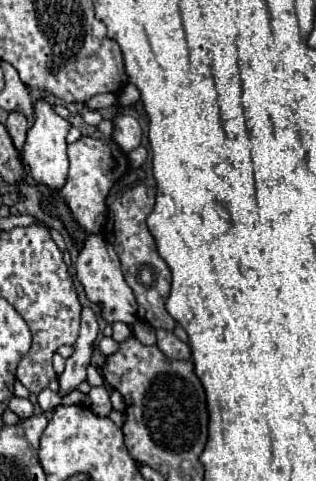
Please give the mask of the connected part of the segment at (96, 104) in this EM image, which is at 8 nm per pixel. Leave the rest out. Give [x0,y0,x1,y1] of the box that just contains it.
[87,93,117,110]

